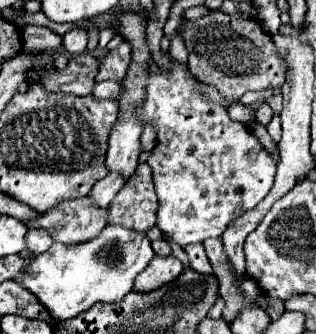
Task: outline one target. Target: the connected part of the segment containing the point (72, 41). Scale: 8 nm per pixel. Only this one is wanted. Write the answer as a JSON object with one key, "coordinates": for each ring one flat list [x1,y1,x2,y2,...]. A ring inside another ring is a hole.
{"coordinates":[[71,29,69,33,63,35,63,47,71,53,71,55,79,55,85,51,87,47,87,33,83,29]]}

